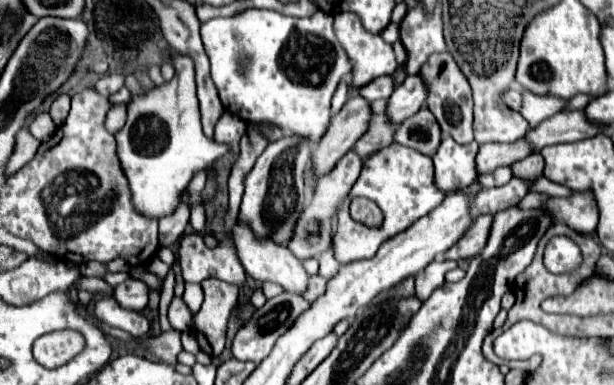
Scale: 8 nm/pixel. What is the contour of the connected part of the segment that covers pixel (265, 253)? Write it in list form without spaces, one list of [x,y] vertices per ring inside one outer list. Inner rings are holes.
[[[236,224],[232,234],[234,234],[234,244],[238,248],[240,262],[250,278],[254,278],[258,282],[280,284],[284,288],[284,292],[298,294],[298,296],[302,296],[306,292],[308,272],[304,270],[302,262],[286,246],[274,246],[274,242],[258,242],[258,238],[254,238],[254,234],[250,234],[250,230],[246,230],[246,226],[242,226],[242,224]]]

